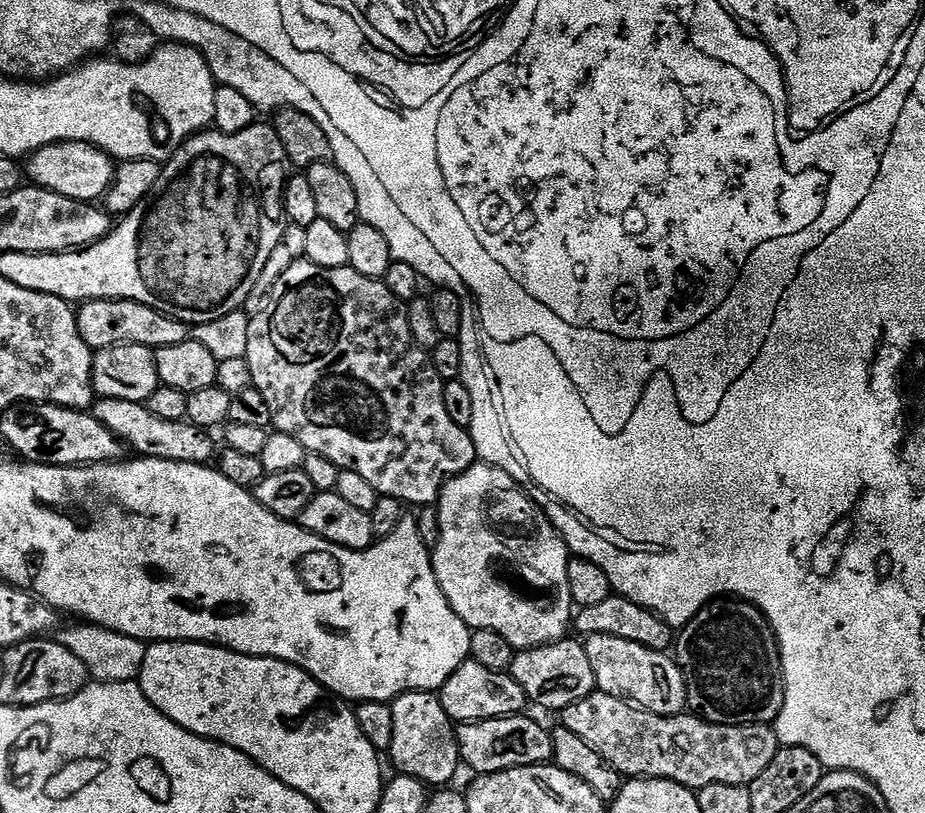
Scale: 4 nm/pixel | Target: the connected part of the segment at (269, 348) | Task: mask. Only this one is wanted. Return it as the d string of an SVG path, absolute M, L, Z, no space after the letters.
M306 258L293 259L292 265L277 280L266 301L261 304L249 322L249 346L247 361L252 375L252 387L257 388L266 398L266 406L272 411L272 428L277 432L290 434L290 438L298 438L302 442L305 453L313 452L322 458L330 458L334 466L346 472L362 474L370 486L381 496L389 496L399 500L405 506L432 506L440 498L444 483L451 476L462 474L472 464L477 463L476 447L472 441L472 433L467 428L457 426L446 414L446 406L442 402L442 390L445 380L434 370L432 357L414 342L414 334L410 334L407 307L385 286L383 280L366 278L353 268L327 268L318 266Z

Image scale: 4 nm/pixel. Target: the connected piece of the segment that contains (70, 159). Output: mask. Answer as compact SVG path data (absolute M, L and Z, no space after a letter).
M62 142L42 146L26 160L26 176L35 187L85 202L96 202L103 197L112 184L112 179L116 177L116 170L113 157L86 142Z

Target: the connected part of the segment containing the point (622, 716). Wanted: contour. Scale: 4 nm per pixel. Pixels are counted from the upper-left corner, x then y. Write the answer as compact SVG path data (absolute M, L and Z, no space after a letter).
M599 690L582 698L577 704L566 706L562 713L562 727L578 734L586 746L593 748L609 766L624 778L647 778L649 780L673 780L682 786L699 790L711 784L751 784L782 747L776 738L775 727L766 724L711 724L695 714L659 716L637 708L626 700L619 700Z

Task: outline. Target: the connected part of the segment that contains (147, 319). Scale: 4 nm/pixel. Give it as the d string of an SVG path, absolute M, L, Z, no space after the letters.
M86 300L75 313L78 334L82 334L82 342L93 350L119 344L137 344L155 350L190 339L189 325L133 300Z

